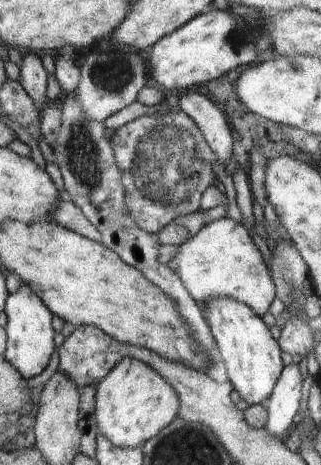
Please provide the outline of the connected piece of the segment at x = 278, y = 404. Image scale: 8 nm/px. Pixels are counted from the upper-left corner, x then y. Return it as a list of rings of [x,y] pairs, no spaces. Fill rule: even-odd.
[[[292,362],[281,373],[277,385],[268,400],[261,404],[267,409],[264,429],[281,440],[294,425],[294,417],[300,407],[302,393],[302,373],[297,363]]]

